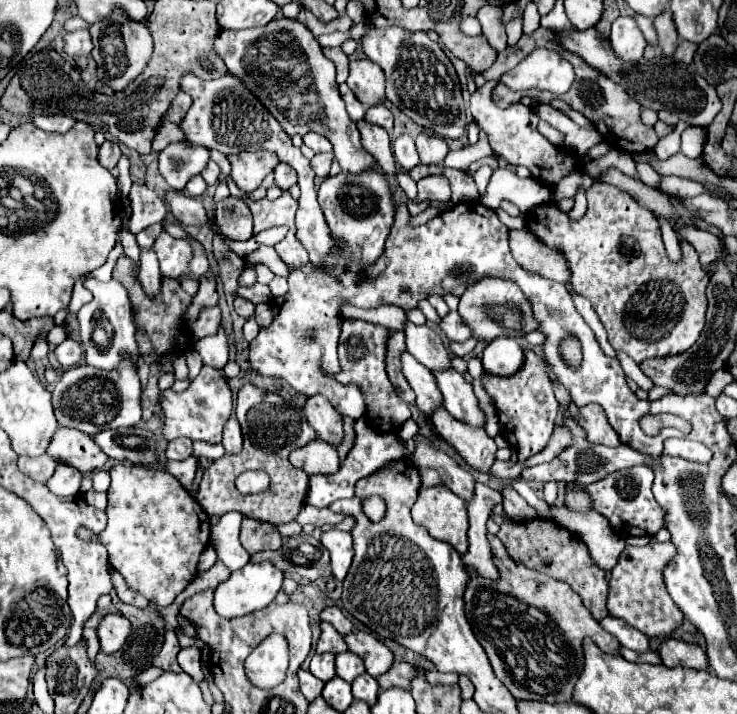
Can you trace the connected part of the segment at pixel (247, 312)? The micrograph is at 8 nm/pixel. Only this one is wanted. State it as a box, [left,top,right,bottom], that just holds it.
[234,298,254,318]

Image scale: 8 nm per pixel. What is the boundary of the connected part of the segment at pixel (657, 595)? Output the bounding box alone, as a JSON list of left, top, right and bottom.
[608,542,684,638]

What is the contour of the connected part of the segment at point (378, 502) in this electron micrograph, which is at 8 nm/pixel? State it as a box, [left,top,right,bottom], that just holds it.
[362,496,386,522]

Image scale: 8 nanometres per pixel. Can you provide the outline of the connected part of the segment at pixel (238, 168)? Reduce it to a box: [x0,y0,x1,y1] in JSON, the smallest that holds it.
[228,150,280,192]

